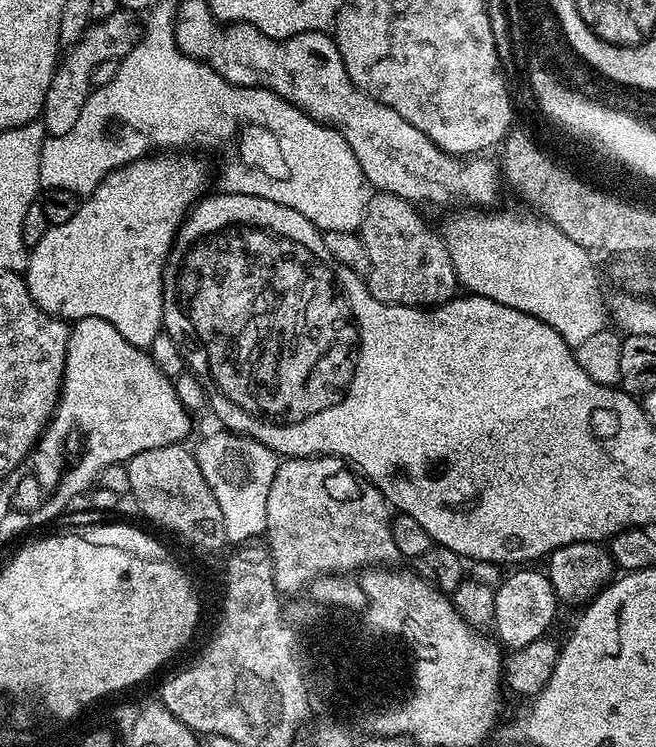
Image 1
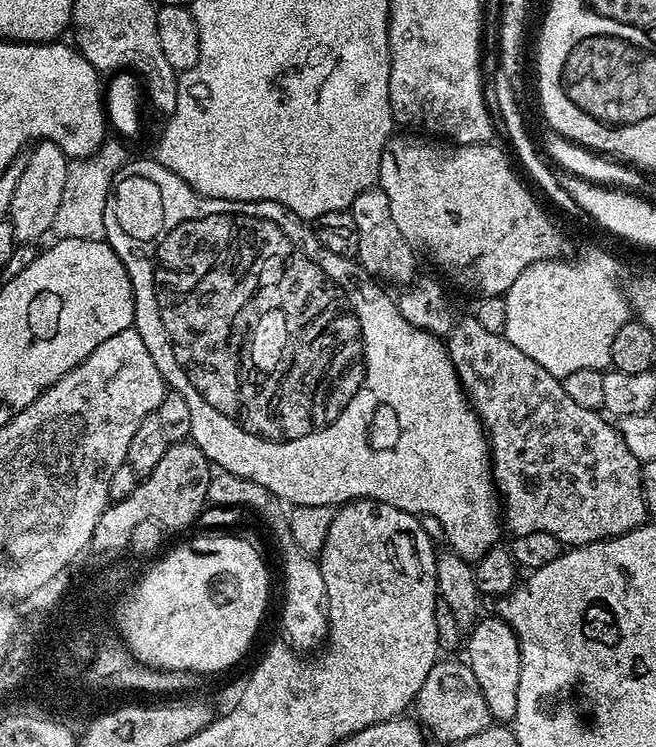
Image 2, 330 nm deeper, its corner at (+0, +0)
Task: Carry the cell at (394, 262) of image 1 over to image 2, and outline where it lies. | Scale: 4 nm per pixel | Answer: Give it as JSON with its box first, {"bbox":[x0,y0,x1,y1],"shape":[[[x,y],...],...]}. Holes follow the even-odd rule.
{"bbox":[350,186,418,286],"shape":[[[373,186],[365,192],[360,192],[358,198],[354,198],[350,211],[354,222],[358,222],[356,260],[360,267],[369,276],[385,285],[407,286],[413,283],[418,276],[416,273],[417,253],[412,244],[406,242],[406,238],[402,238],[402,230],[398,230],[398,222],[394,222],[394,214],[390,214],[390,198],[386,198],[386,194],[379,186]]]}

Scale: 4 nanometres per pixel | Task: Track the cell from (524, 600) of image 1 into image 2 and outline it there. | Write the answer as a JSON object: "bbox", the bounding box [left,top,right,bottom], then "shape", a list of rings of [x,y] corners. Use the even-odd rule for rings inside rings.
{"bbox":[466,614,522,721],"shape":[[[488,614],[477,619],[466,636],[468,656],[466,662],[474,670],[474,678],[478,678],[478,686],[482,686],[482,694],[486,698],[486,706],[490,710],[493,721],[515,721],[518,710],[518,674],[522,674],[520,665],[520,647],[514,630],[499,615]]]}

